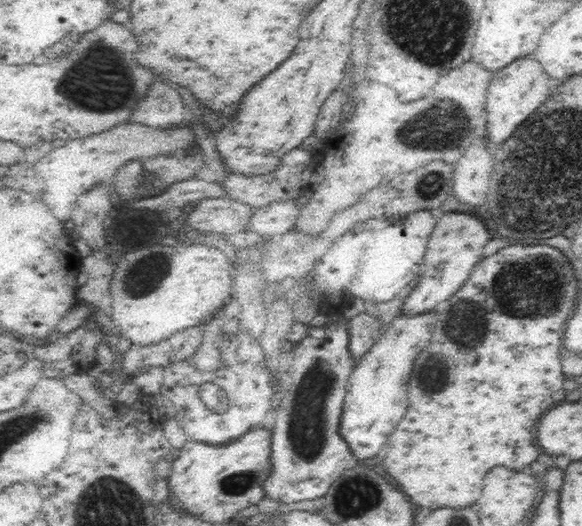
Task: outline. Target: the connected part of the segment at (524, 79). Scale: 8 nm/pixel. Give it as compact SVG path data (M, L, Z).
M516 59L506 69L500 69L496 73L496 77L490 83L486 101L486 137L490 143L504 143L520 127L520 123L528 119L546 101L548 95L553 94L548 93L550 83L546 75L542 65L534 59Z

